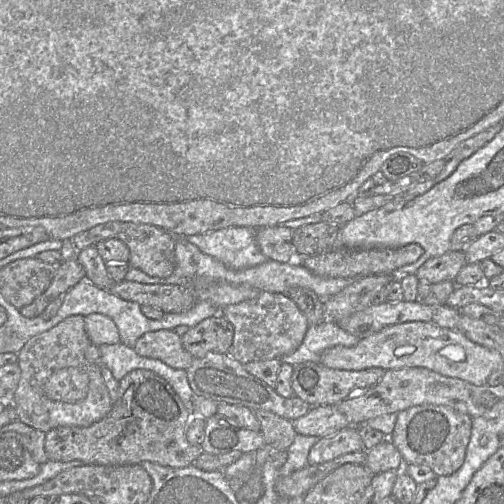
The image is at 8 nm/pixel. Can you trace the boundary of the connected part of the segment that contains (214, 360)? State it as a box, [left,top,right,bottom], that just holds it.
[186,352,311,421]

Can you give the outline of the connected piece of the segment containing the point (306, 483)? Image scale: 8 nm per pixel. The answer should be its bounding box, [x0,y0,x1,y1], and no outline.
[275,450,366,498]

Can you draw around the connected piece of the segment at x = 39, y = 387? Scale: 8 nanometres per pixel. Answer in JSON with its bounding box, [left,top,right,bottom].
[9,315,113,433]

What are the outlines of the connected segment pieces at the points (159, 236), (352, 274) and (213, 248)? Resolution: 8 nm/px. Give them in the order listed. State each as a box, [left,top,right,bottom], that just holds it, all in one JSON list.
[[71,221,176,278],[301,243,424,278],[180,227,269,269]]

